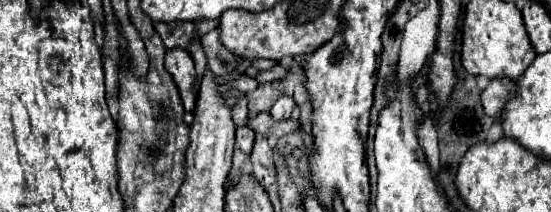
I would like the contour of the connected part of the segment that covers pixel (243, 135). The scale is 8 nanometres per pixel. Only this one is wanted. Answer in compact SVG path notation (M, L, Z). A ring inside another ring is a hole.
M238 127L238 129L236 129L236 145L238 145L246 155L250 155L252 143L254 143L254 131L248 129L248 127Z

